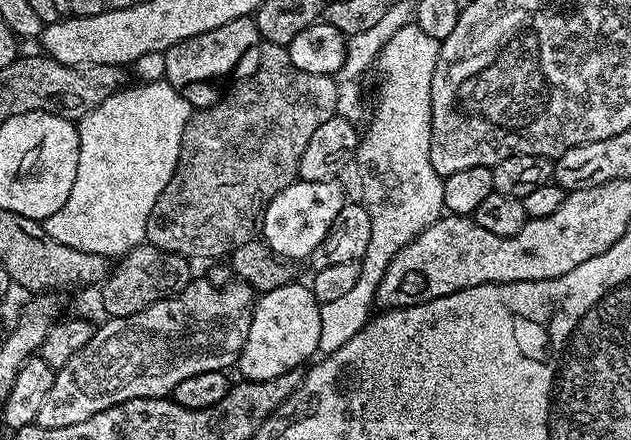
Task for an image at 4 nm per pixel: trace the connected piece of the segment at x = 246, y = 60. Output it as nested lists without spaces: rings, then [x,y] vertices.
[[[252,17],[230,19],[230,23],[222,23],[222,27],[214,27],[214,31],[199,33],[182,43],[174,43],[174,47],[165,49],[163,52],[166,63],[164,80],[171,83],[174,91],[178,91],[178,95],[182,95],[182,99],[186,99],[189,105],[196,109],[207,109],[209,105],[220,100],[229,87],[254,75],[254,71],[258,67],[261,44],[262,38]]]

